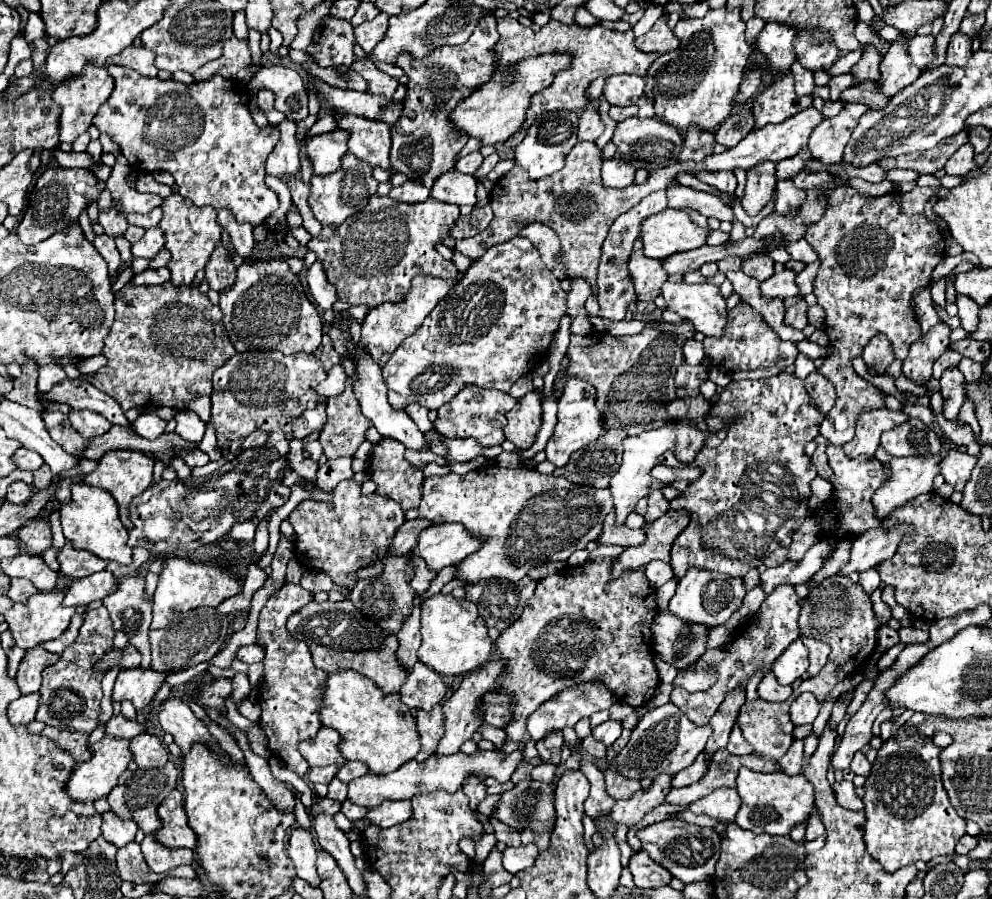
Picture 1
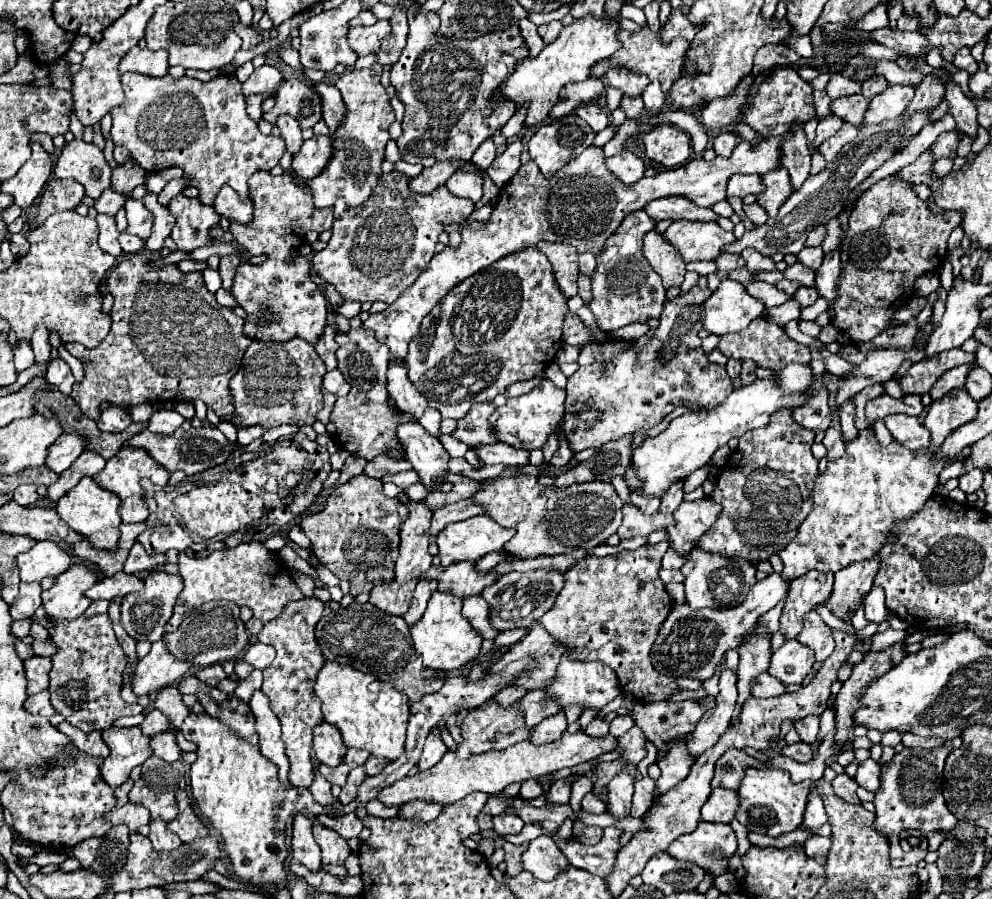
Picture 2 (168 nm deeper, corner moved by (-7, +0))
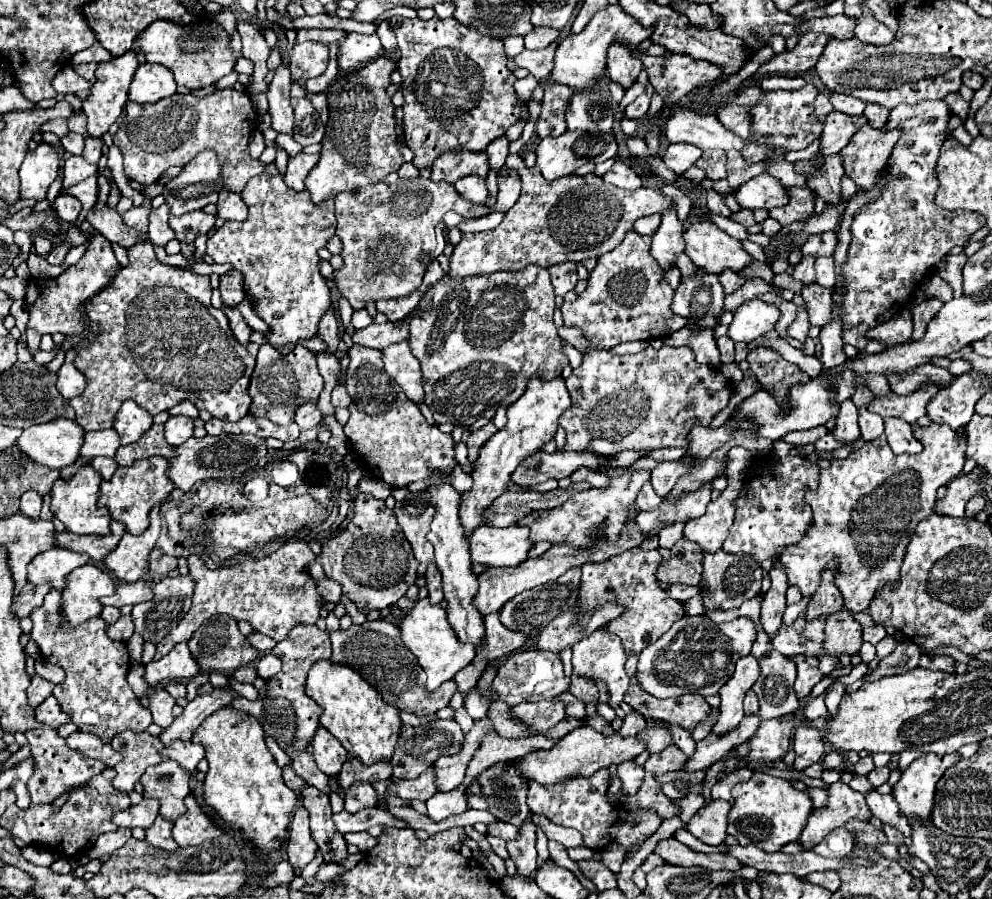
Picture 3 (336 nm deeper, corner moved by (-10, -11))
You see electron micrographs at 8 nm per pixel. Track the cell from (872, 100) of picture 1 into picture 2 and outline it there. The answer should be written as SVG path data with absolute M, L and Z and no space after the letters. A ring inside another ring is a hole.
M853 94L853 96L845 96L845 98L837 98L831 102L831 112L837 114L839 118L843 118L849 124L863 124L865 112L869 108L869 98L865 98L863 94Z

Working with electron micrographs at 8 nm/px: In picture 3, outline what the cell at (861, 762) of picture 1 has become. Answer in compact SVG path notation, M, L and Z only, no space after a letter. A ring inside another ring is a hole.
M870 791L870 793L866 793L866 803L874 817L878 817L882 823L898 829L904 837L910 837L908 819L904 813L900 813L898 803L892 799L892 795L880 795L878 791Z

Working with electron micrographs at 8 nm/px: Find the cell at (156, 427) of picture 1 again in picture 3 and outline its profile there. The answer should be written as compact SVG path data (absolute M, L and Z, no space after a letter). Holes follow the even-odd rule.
M176 415L166 421L166 441L172 447L180 447L184 441L192 437L194 431L194 419L186 415Z

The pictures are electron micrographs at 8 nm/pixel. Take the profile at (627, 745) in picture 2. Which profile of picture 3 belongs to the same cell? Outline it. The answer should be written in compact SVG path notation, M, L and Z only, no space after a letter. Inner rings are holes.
M656 725L656 727L640 731L640 739L648 741L648 751L650 753L660 753L672 743L672 733L668 731L666 725Z

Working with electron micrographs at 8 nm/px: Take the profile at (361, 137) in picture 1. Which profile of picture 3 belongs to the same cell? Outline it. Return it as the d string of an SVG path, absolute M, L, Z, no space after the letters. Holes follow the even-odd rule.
M316 93L316 95L310 95L310 101L312 101L314 109L320 113L322 121L326 123L326 119L328 119L328 101L326 101L326 93Z

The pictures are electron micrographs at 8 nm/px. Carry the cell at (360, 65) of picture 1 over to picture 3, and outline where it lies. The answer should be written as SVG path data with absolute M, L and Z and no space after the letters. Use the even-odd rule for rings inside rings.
M380 55L356 71L340 73L328 87L326 97L330 117L326 123L326 135L322 139L320 159L306 177L306 189L314 203L322 203L342 191L356 191L360 185L378 183L384 175L400 169L404 163L396 145L394 105L386 93L392 71L394 63L390 57Z

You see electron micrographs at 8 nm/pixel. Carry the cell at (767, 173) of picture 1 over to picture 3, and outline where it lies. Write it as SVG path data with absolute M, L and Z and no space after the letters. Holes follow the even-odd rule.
M808 185L792 187L790 191L792 191L790 203L770 211L770 217L776 219L780 225L790 225L794 221L808 221L814 215L816 191L812 187L808 187Z

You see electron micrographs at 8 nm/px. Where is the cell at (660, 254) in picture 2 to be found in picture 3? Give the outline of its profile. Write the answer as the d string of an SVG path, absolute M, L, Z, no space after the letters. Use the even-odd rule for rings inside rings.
M676 209L662 211L662 223L652 235L652 257L660 263L662 269L672 267L674 259L684 251L684 225L676 217Z

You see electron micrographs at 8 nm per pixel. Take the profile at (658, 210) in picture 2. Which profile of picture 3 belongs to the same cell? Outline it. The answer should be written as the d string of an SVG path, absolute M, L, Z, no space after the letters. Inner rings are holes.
M650 215L650 217L636 219L634 231L640 233L640 235L654 235L656 229L658 229L658 225L660 225L660 215Z

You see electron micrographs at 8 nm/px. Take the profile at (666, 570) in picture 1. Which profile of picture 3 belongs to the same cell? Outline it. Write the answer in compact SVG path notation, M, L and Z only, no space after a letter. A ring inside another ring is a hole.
M672 585L672 587L668 589L668 593L670 593L670 597L672 597L672 599L676 599L676 601L688 601L688 599L692 599L694 595L698 595L700 591L698 591L698 587Z

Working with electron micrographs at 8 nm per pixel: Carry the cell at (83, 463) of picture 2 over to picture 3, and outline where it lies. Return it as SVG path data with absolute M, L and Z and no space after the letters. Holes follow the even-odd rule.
M94 457L94 459L90 461L90 465L92 465L96 471L100 471L102 479L110 479L112 473L116 471L116 467L118 467L118 463L116 463L112 457Z

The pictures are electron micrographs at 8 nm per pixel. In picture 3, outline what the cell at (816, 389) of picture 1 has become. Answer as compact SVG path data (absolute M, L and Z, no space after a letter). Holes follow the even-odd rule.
M820 425L820 427L810 429L810 431L794 431L794 433L788 433L784 437L784 441L790 443L790 445L808 445L808 443L816 443L816 439L824 437L826 433L828 433L826 427Z

